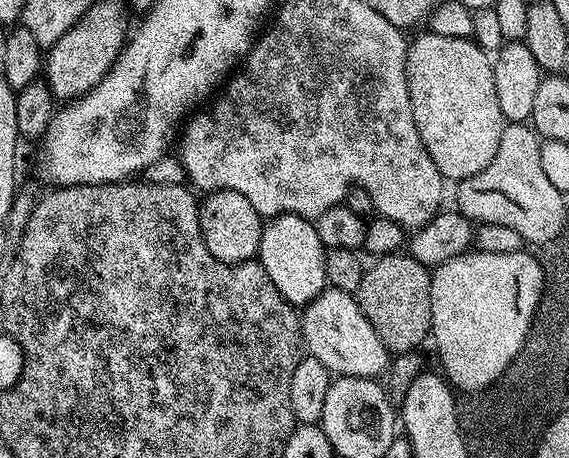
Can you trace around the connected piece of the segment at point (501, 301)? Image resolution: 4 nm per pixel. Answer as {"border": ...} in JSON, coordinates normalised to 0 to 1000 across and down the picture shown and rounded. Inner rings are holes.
{"border":[[[919,544],[859,555],[824,550],[798,559],[798,568],[784,568],[784,576],[764,583],[757,600],[756,738],[761,749],[766,745],[766,764],[773,771],[772,806],[803,854],[856,852],[884,821],[926,740],[954,638],[956,583],[951,566],[933,563]]]}

